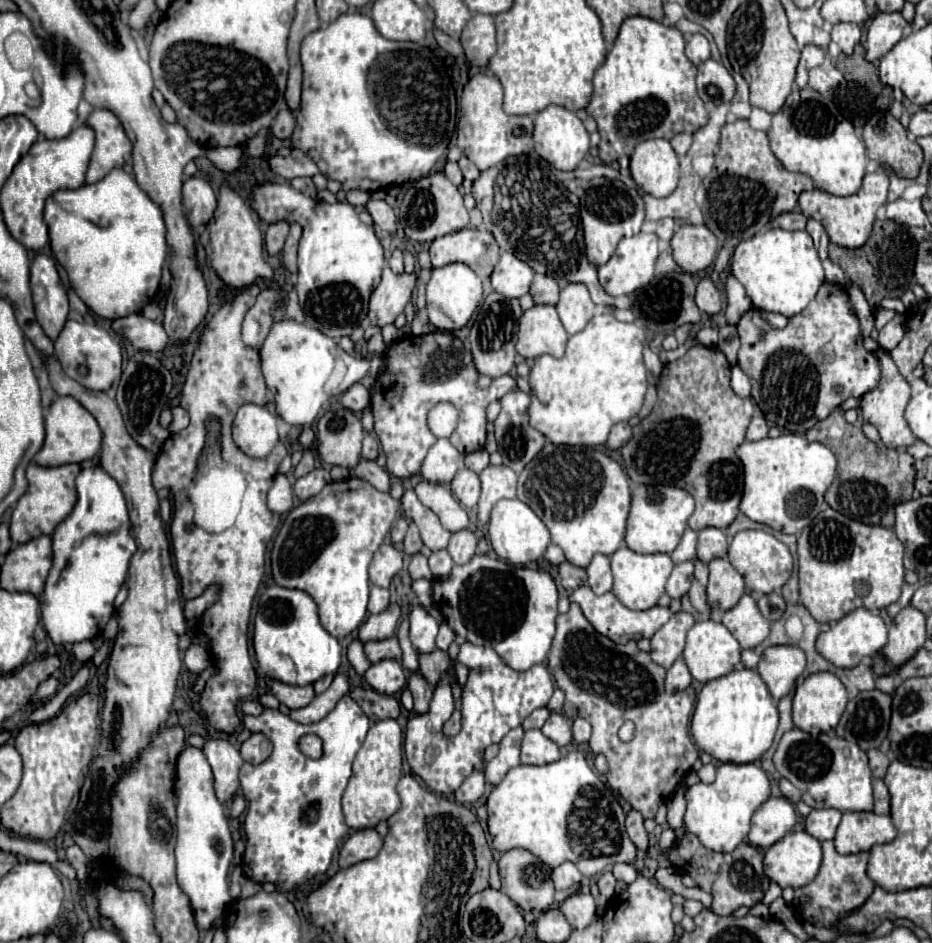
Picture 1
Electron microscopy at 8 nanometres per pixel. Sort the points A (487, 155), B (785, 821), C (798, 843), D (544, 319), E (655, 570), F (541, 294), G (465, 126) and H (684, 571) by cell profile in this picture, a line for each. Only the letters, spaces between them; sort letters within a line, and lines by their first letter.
A G
B
C
D
E
F
H

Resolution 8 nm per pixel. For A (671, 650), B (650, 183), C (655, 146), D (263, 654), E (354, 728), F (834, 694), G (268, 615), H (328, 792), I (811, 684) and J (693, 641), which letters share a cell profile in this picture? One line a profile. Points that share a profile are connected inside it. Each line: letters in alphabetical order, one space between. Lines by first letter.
A
B C
D G
E H
F I
J

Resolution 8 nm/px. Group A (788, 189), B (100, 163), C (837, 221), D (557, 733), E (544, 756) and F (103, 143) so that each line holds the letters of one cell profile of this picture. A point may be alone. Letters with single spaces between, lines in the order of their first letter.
A
B F
C
D
E

